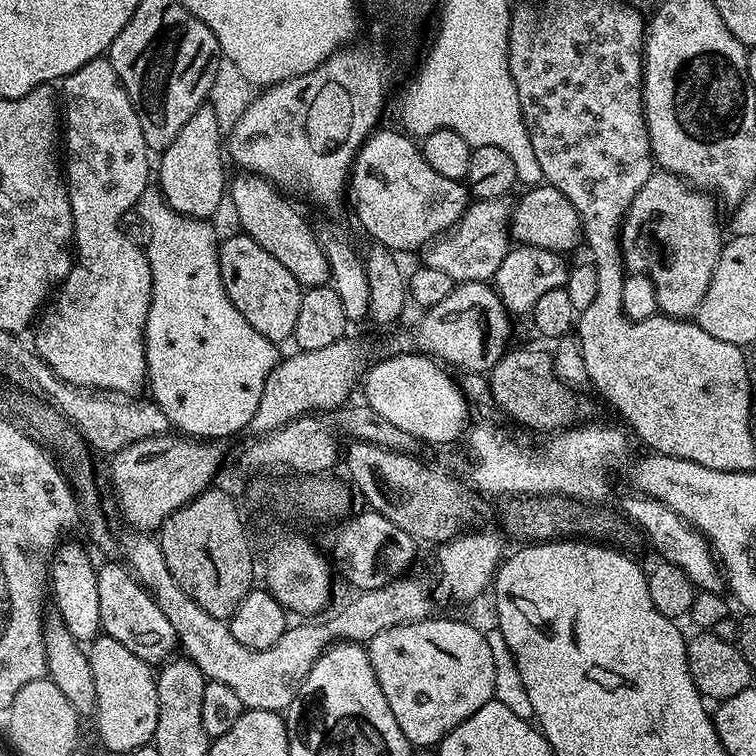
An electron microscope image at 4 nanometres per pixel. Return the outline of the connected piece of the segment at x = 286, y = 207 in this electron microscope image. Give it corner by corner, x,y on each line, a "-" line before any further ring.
245,171
236,175
240,176
233,180
231,177
230,180
230,204
232,200
236,220
240,223
239,231
254,238
254,242
258,242
258,246
262,246
266,254
278,258
278,262
282,262
282,266
286,266
286,270
290,270
290,274
294,274
296,281
305,289
327,285
330,280
330,266
326,262
322,246
316,241
316,228
308,225
307,218
269,179

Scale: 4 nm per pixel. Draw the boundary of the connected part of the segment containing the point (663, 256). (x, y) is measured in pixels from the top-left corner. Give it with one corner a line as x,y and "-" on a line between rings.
656,170
642,186
642,190
634,194
634,202
630,202
620,226
620,249
624,255
625,269
629,273
641,272
646,278
650,278
657,309
675,321
695,317
720,257
722,239
720,240
720,224
716,221
715,203
717,201
709,193
693,188
683,176

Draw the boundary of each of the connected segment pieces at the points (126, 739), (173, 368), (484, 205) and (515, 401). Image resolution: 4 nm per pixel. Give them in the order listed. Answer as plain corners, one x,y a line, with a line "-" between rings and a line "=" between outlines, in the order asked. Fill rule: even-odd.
99,635
87,649
90,670
94,672
96,732
112,752
130,754
153,743
158,726
158,690
153,665
126,650
122,642
=
156,186
146,189
136,203
135,211
140,212
148,227
146,251
152,275
152,297
144,327
147,391
152,391
151,399
160,407
162,414
166,414
169,425
177,433
189,438
220,438
216,436
243,433
258,410
258,402
262,402
266,378
278,360
272,356
228,356
228,351
231,348
272,348
274,342
258,334
258,330
254,330
254,326
250,326
250,322
234,310
234,302
230,302
220,277
220,240
208,220
194,220
178,214
178,210
164,201
-
211,348
217,348
216,356
203,356
203,352
=
508,198
469,203
468,209
460,216
460,221
423,249
423,267
442,270
445,274
450,274
453,282
461,284
491,281
498,266
502,266
502,258
506,258
510,247
513,207
513,201
=
515,348
505,352
490,373
494,402
501,413
505,412
510,419
543,434
575,428
591,417
588,416
592,412
591,398
583,396
583,391
562,383
547,351
543,352
540,348

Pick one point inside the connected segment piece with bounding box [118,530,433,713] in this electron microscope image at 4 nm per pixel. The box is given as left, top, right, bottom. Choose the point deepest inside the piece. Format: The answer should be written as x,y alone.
269,679

